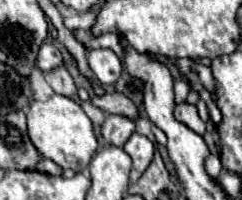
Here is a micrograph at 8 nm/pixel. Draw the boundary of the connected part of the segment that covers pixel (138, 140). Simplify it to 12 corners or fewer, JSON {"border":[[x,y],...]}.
{"border":[[133,133],[123,151],[133,159],[129,181],[135,183],[149,167],[155,147]]}

